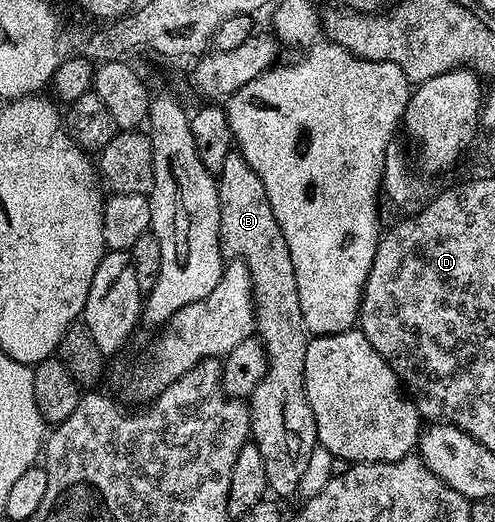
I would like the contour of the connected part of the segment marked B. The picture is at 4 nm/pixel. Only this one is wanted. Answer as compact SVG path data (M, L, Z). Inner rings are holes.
M232 152L229 156L225 156L225 164L217 172L217 181L220 200L220 248L228 259L244 262L249 268L251 290L255 293L255 329L267 353L267 371L265 376L261 376L261 384L257 384L257 388L253 388L249 399L251 407L251 438L253 439L253 445L261 452L261 460L265 460L265 476L267 477L270 493L272 495L294 494L295 496L300 493L299 485L302 482L302 476L305 475L307 466L310 464L311 453L317 447L317 424L313 416L313 408L309 408L309 400L305 392L305 352L307 351L309 335L301 316L301 300L297 300L297 276L293 272L293 256L289 256L289 244L285 244L285 232L281 232L281 224L277 224L277 216L273 216L273 208L269 204L269 196L265 192L265 184L261 180L261 176L257 176L257 172L253 172L253 168L249 168L249 164L243 159L242 154Z

